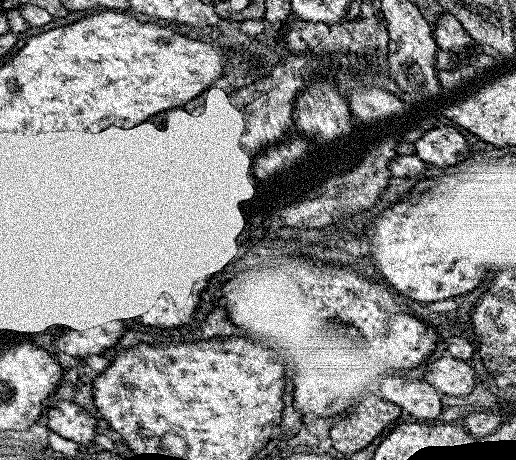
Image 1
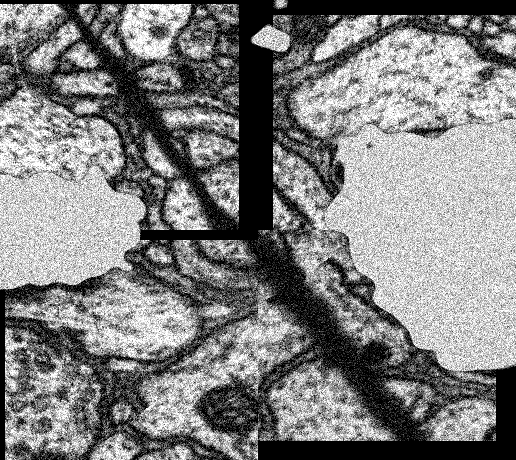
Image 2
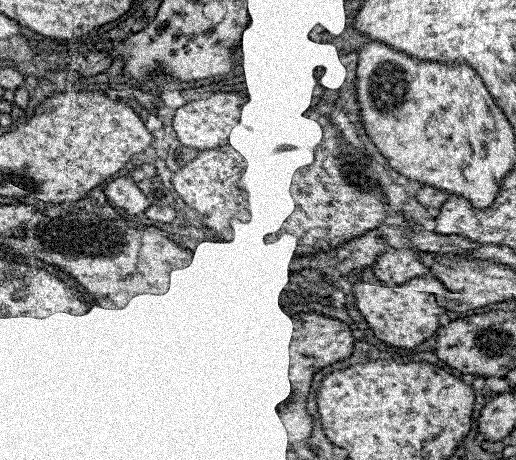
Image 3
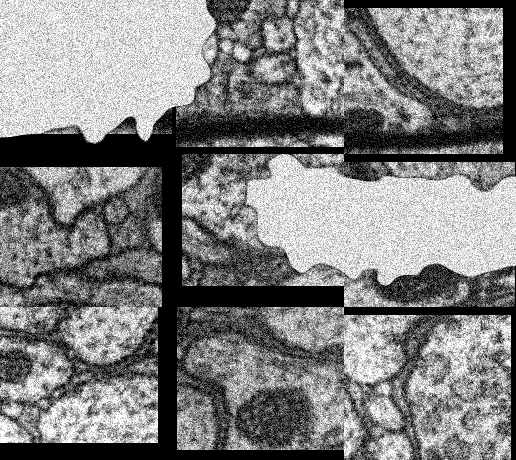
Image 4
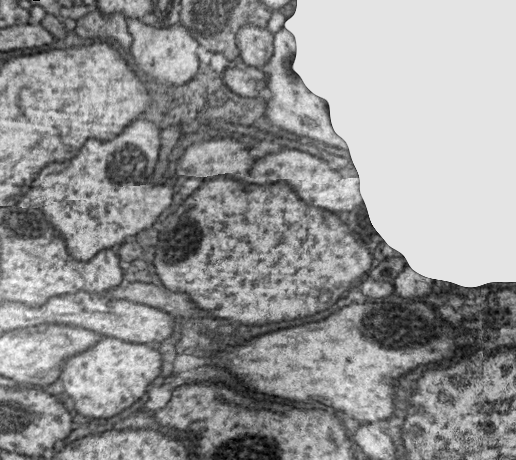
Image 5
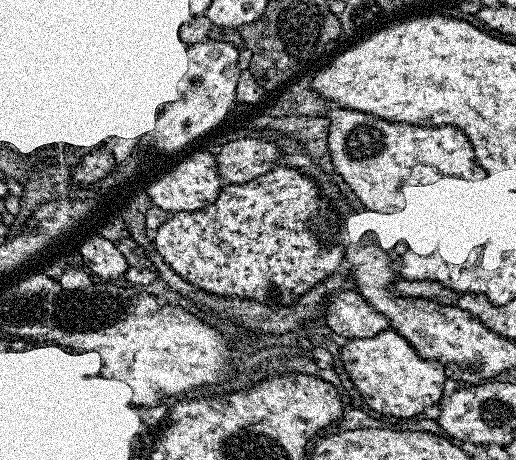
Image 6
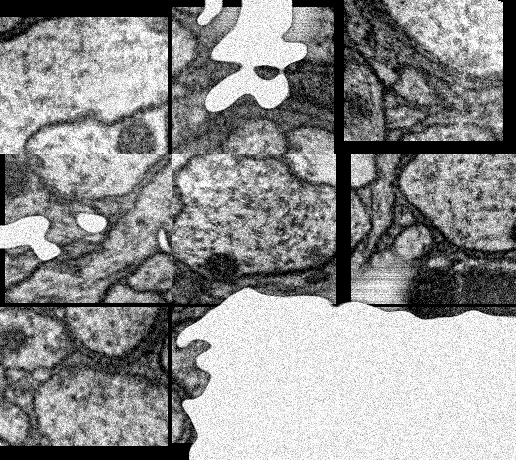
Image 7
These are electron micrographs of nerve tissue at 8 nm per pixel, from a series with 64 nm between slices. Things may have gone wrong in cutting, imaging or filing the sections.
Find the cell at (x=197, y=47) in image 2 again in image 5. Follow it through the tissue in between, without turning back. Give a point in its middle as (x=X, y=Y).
(x=257, y=45)

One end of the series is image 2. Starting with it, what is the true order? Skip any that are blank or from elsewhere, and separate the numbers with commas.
2, 1, 7, 6, 3, 4, 5

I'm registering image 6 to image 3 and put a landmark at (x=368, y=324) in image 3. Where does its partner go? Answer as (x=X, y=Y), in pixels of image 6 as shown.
(x=364, y=390)

